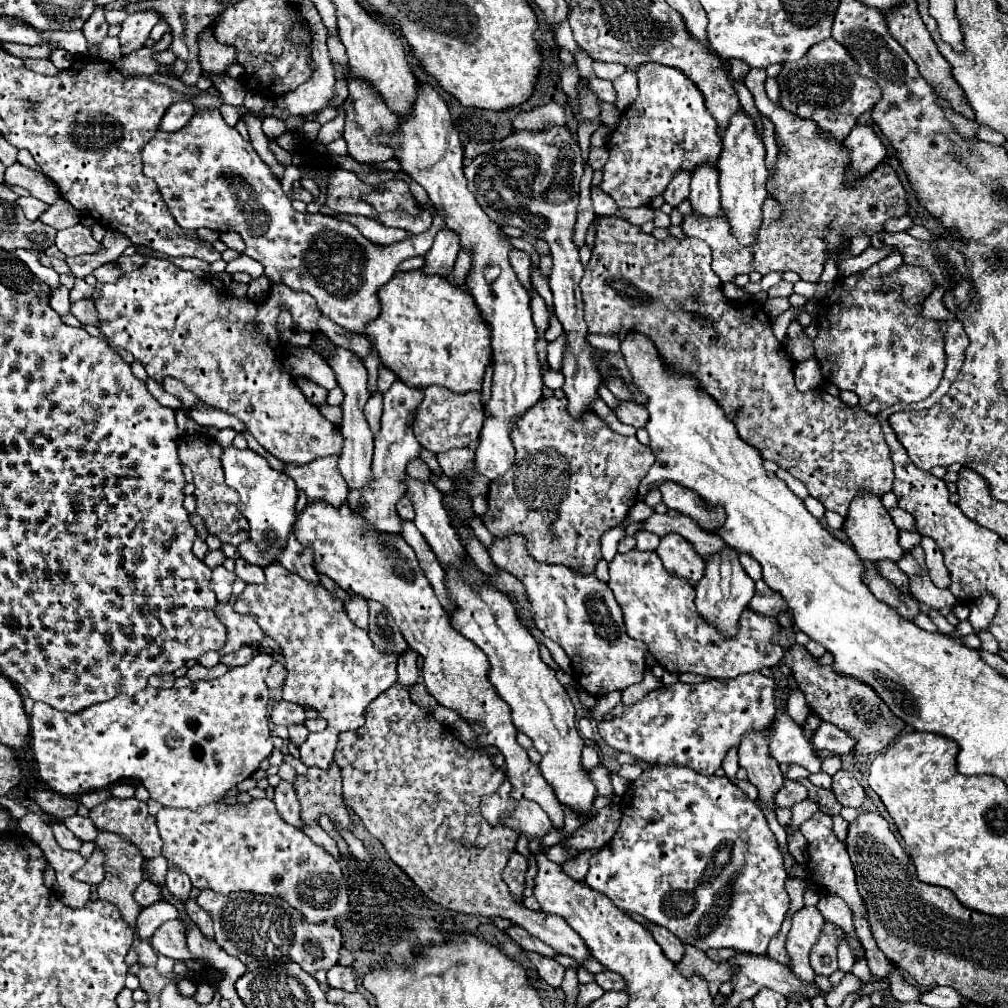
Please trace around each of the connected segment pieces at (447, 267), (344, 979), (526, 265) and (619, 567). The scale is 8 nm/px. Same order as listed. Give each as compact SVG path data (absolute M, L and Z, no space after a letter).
M441 228L435 236L435 242L433 242L431 250L425 256L425 266L421 268L421 272L449 278L449 274L453 272L459 248L461 246L459 246L457 234L449 232L447 228Z
M333 966L327 970L327 986L345 992L357 992L357 974L349 966Z
M513 250L511 252L511 266L513 270L519 274L521 282L525 284L525 288L531 292L531 282L529 282L529 276L531 276L531 260L529 260L529 254L521 252L521 250Z
M631 550L627 554L617 554L613 558L613 562L609 562L609 582L607 582L613 590L613 596L617 600L617 604L623 610L623 620L625 620L625 630L627 636L641 640L649 646L649 652L655 656L655 660L673 674L683 674L683 672L693 672L693 674L701 674L707 678L735 678L739 674L747 674L747 672L757 672L761 668L775 668L781 660L783 660L783 648L771 644L771 638L779 632L779 624L771 618L759 616L751 610L743 610L741 620L739 620L739 634L735 638L723 638L717 628L709 626L695 610L693 598L695 598L695 590L681 578L669 574L659 556L655 552L639 552L639 550Z

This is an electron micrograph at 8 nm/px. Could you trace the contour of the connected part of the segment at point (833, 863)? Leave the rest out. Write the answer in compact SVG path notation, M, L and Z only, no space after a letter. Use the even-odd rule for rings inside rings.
M815 812L809 820L805 820L801 824L801 834L809 842L809 862L807 862L809 882L813 882L815 886L829 886L829 892L835 892L837 896L841 896L849 904L853 914L867 916L865 904L863 904L861 896L857 892L855 872L853 872L853 864L849 860L849 854L845 850L845 844L835 838L831 826L833 826L831 818L827 814L823 814L823 812Z

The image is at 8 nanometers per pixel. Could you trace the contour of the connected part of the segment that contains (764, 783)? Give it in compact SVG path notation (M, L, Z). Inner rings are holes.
M771 728L767 732L747 732L743 744L739 744L739 766L747 770L747 780L757 786L759 798L775 810L773 794L783 786L783 774L779 764L769 754Z

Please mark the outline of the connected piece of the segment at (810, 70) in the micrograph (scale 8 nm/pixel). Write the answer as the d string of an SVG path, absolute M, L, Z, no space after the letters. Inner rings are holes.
M827 38L807 50L803 60L795 64L783 64L777 82L781 88L779 106L797 114L799 118L813 120L823 134L831 134L831 138L841 144L851 128L857 124L863 112L869 112L875 102L881 98L879 86L859 76L859 66L851 60L849 52L837 44L833 38Z

